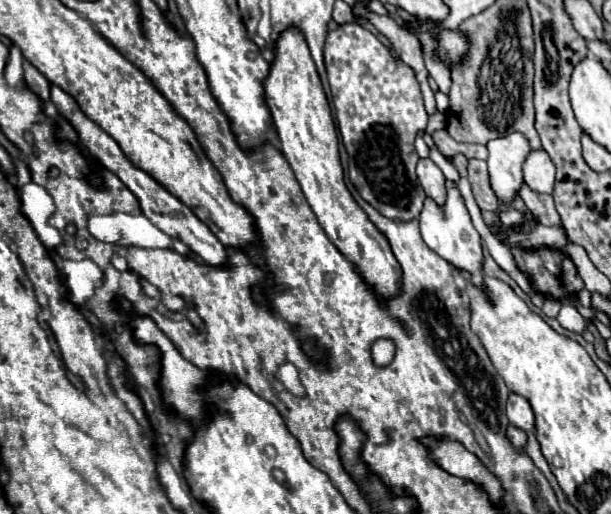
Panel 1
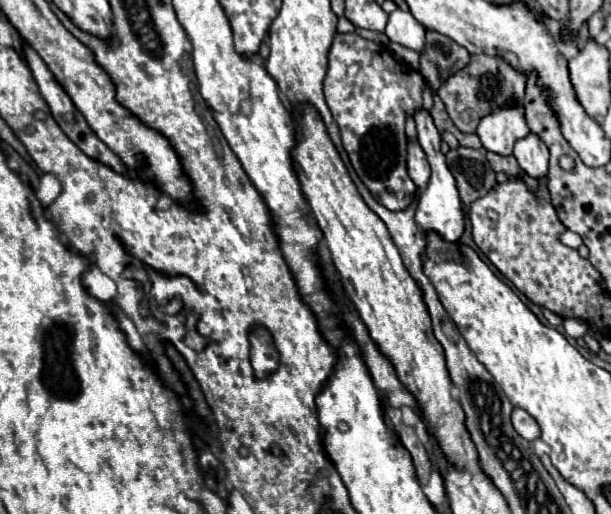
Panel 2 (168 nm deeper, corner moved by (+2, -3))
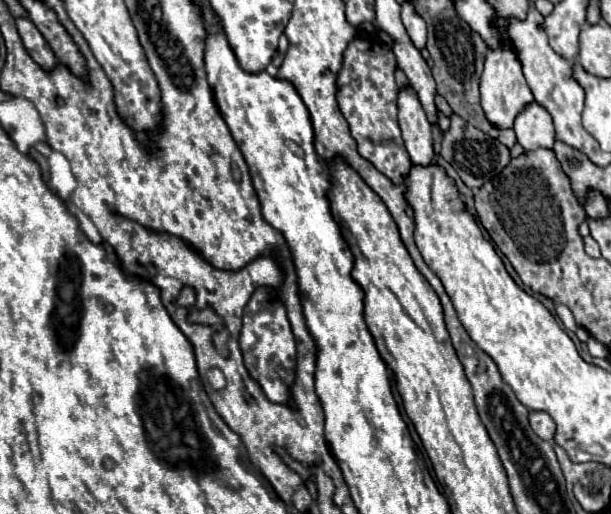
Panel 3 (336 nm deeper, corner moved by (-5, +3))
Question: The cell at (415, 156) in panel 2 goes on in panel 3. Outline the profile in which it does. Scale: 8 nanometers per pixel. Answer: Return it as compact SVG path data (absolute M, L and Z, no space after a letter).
M412 88L400 90L398 120L400 120L400 130L410 160L416 166L430 166L434 160L432 126L428 118L424 118L424 110L416 94L412 94Z

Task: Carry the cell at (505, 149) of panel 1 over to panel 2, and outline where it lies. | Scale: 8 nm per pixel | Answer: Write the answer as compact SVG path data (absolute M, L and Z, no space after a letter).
M519 104L497 106L489 116L483 116L477 126L477 136L485 150L493 150L503 156L511 156L513 144L527 134L529 126L525 124L525 108Z

